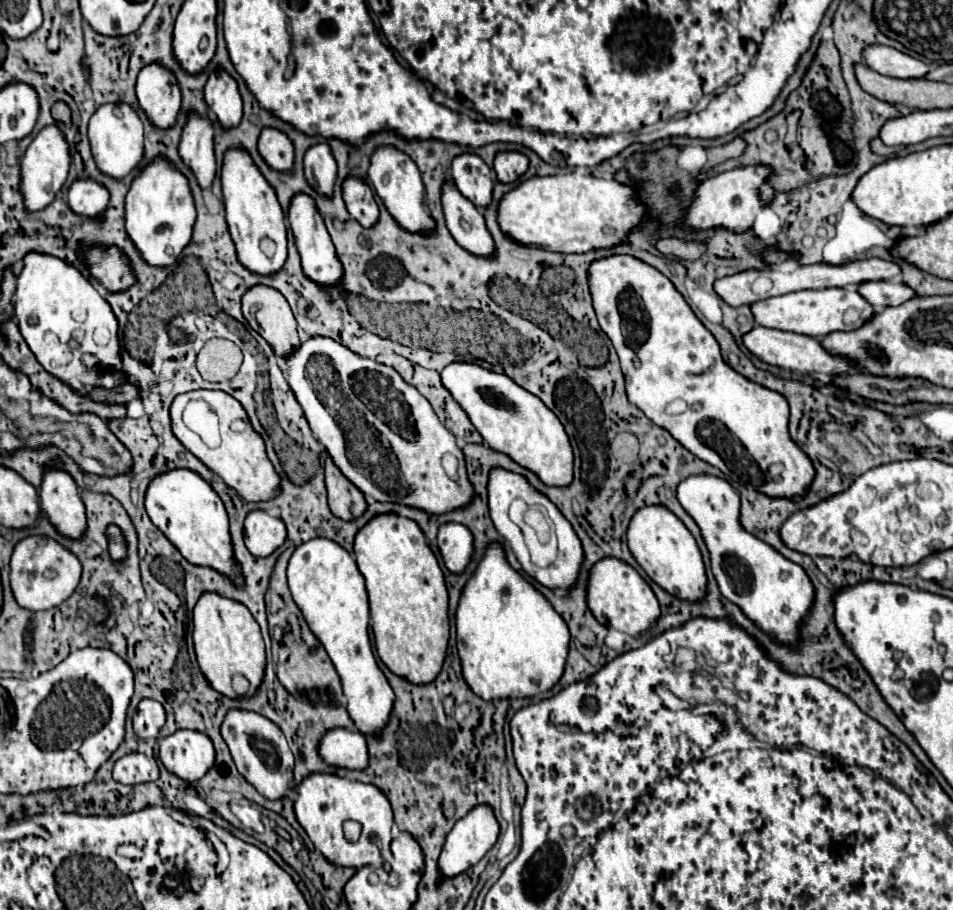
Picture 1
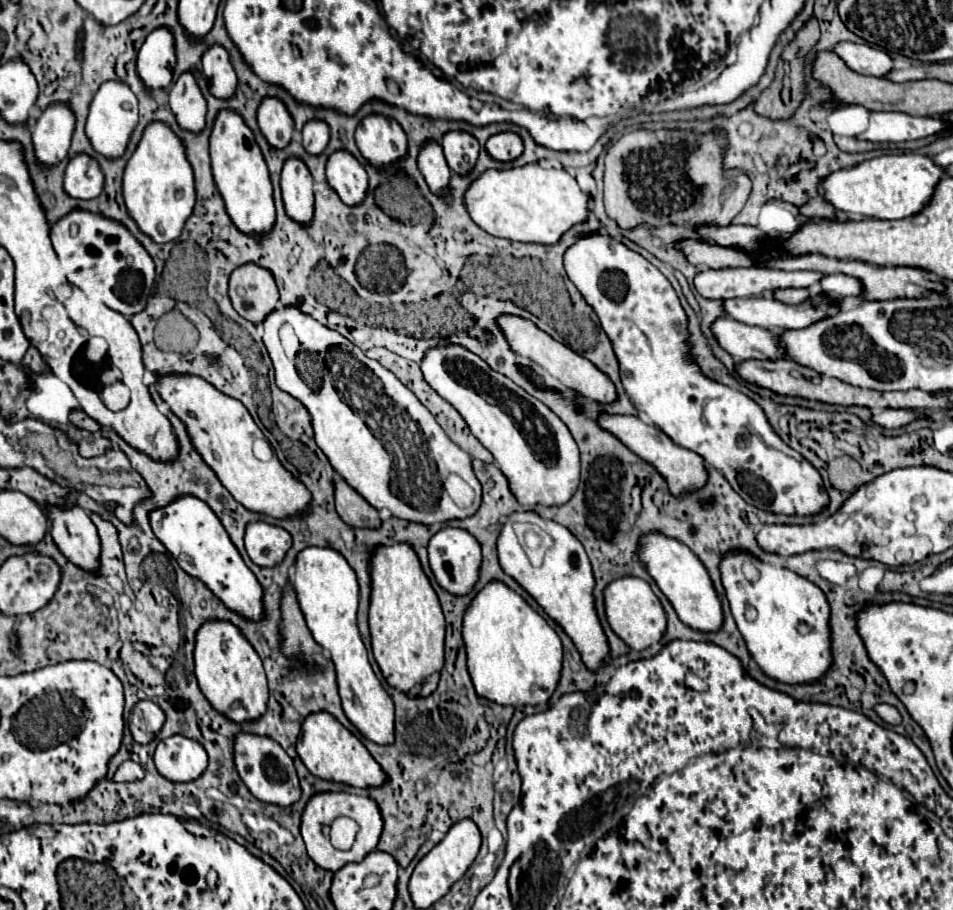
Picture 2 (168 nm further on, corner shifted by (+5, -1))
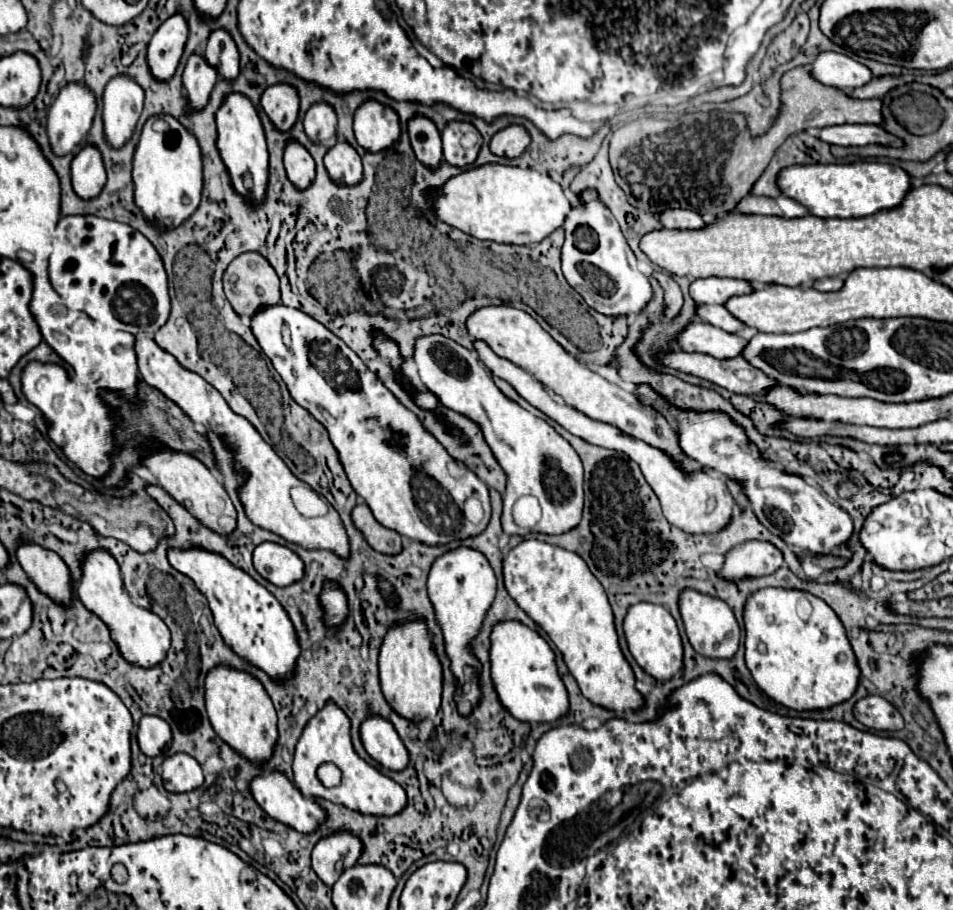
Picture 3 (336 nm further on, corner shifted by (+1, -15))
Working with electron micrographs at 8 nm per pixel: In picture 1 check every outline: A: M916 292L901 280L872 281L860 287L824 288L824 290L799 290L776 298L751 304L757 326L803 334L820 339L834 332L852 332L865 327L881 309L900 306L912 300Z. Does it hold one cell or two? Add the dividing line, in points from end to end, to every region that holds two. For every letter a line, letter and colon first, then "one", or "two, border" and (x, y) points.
A: two, border (856, 288), (866, 299), (877, 310)

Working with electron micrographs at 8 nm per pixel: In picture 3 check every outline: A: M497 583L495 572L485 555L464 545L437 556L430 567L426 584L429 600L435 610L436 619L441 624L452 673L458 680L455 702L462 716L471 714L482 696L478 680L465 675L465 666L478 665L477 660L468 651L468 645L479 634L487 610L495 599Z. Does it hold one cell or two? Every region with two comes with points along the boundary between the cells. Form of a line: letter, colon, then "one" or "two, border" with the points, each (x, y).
A: one

